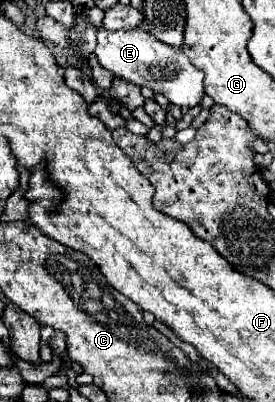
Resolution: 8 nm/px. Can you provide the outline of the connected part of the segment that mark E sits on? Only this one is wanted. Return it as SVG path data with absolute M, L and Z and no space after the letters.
M140 29L134 31L98 31L98 45L96 45L96 57L102 67L112 71L116 77L136 83L138 87L148 87L154 93L164 95L172 105L178 107L196 107L200 105L204 97L204 73L196 69L188 57L182 53L182 49L174 49L170 45L164 45L154 35L144 33Z

